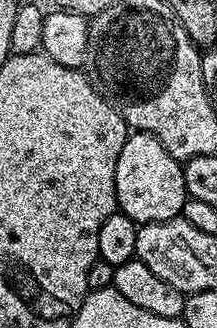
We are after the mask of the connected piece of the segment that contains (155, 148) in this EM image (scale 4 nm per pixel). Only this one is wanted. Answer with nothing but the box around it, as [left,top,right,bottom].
[115,132,187,223]

